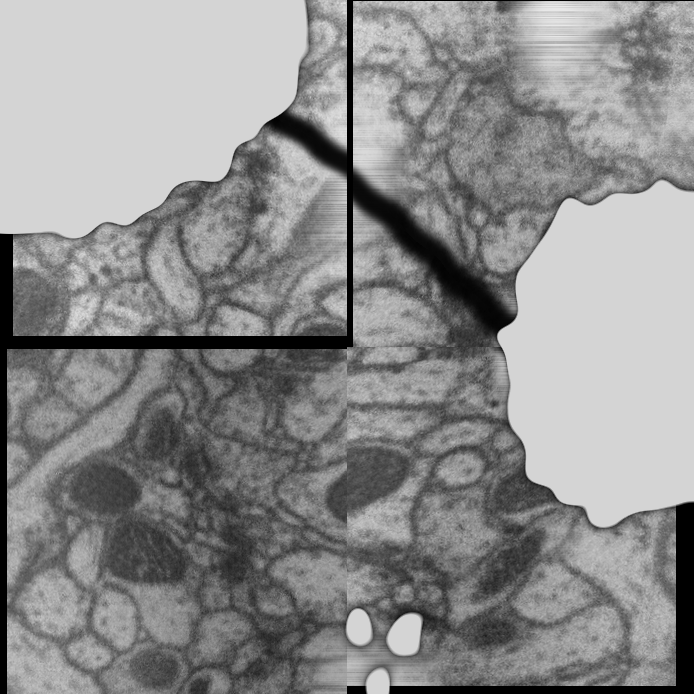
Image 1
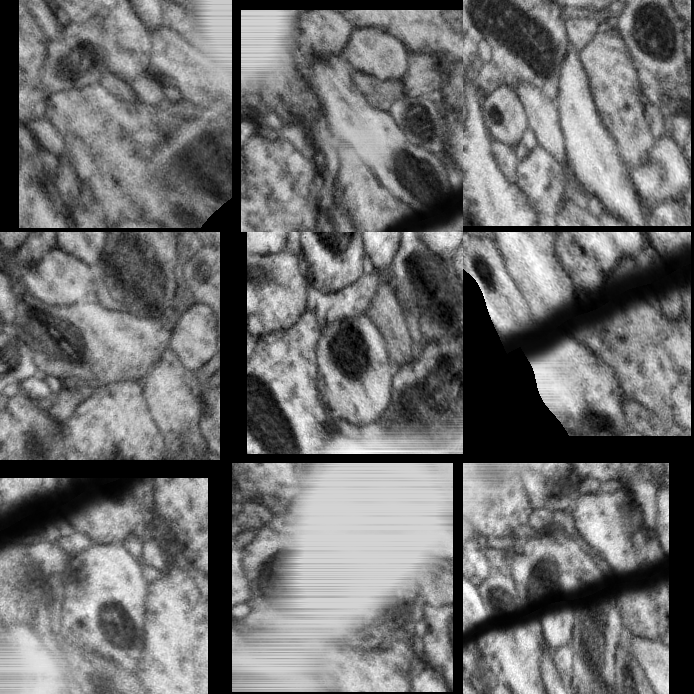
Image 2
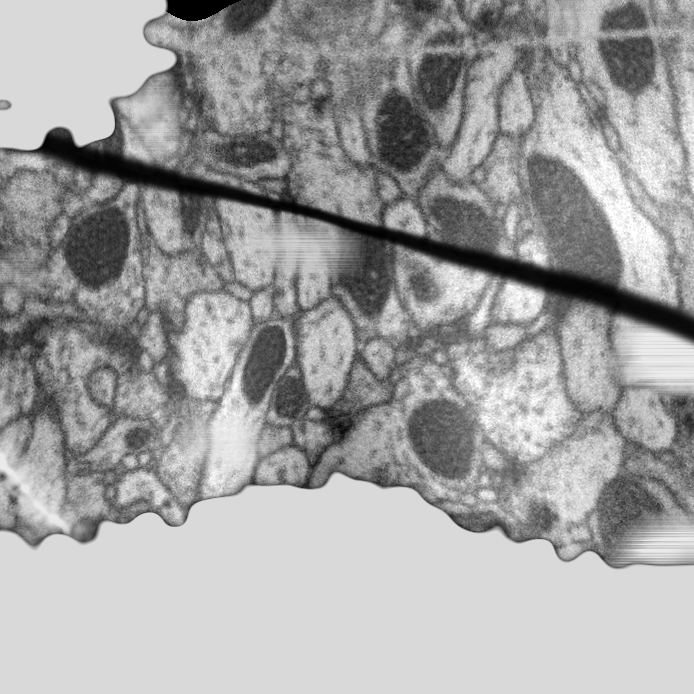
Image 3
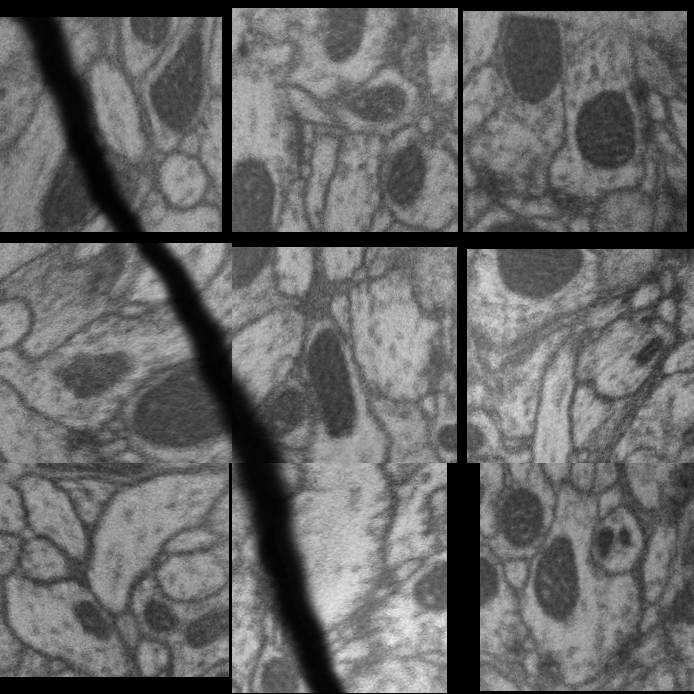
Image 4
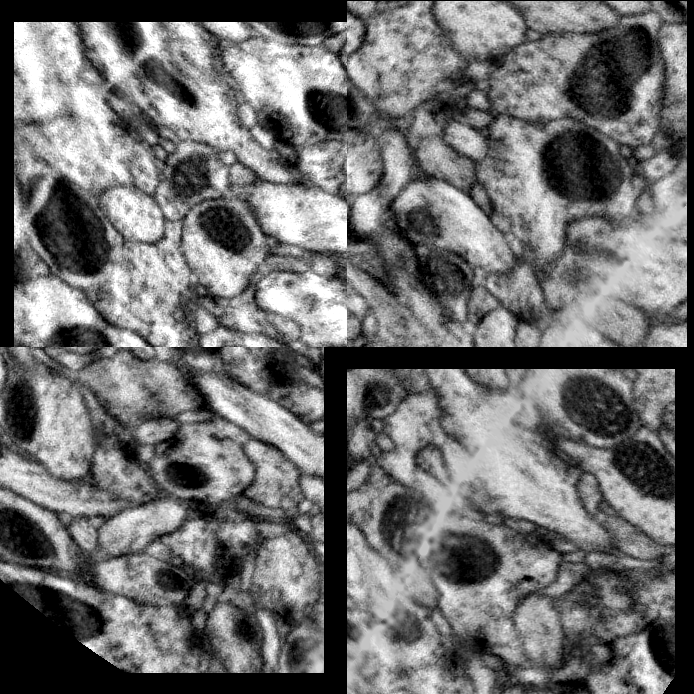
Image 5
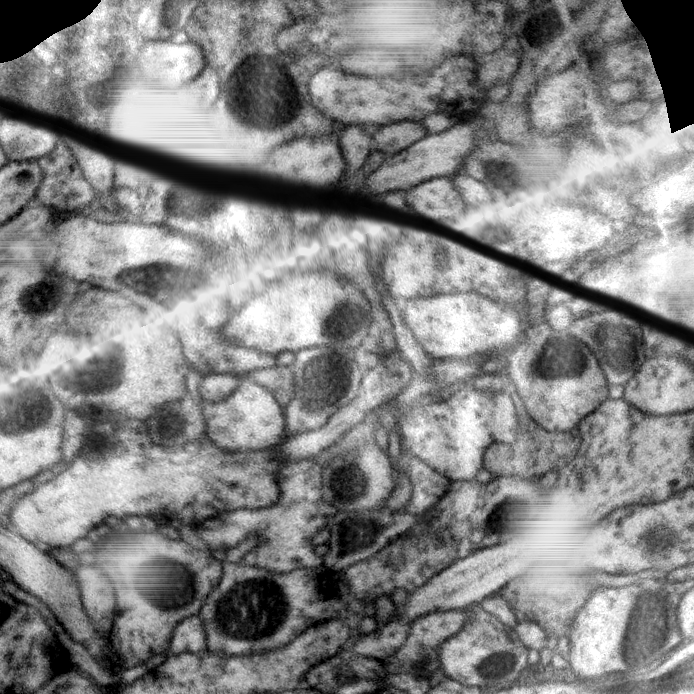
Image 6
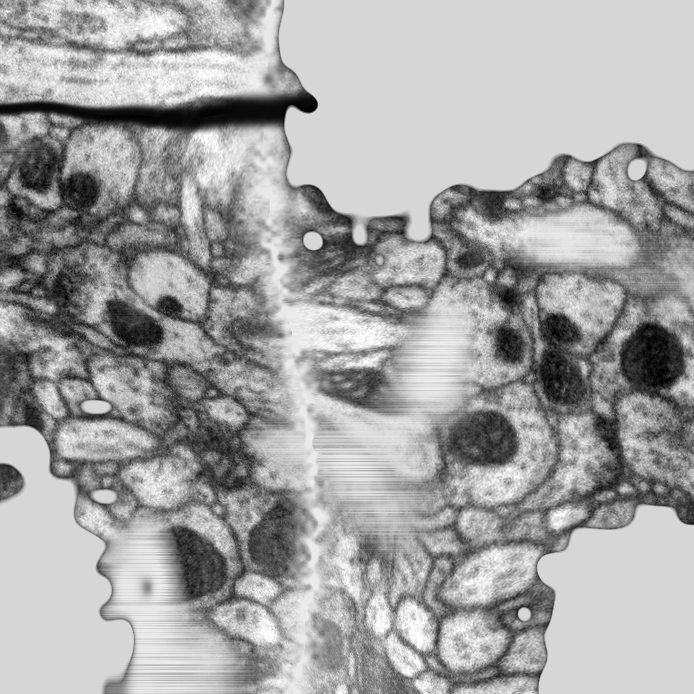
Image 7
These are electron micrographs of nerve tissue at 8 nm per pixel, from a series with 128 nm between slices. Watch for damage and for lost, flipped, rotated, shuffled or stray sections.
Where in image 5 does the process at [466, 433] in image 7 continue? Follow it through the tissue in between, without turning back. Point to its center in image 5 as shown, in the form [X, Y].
[664, 376]

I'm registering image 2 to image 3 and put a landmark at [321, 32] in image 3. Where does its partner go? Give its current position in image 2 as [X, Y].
[209, 145]

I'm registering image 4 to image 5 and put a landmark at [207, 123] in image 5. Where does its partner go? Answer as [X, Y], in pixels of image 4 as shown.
[340, 82]

